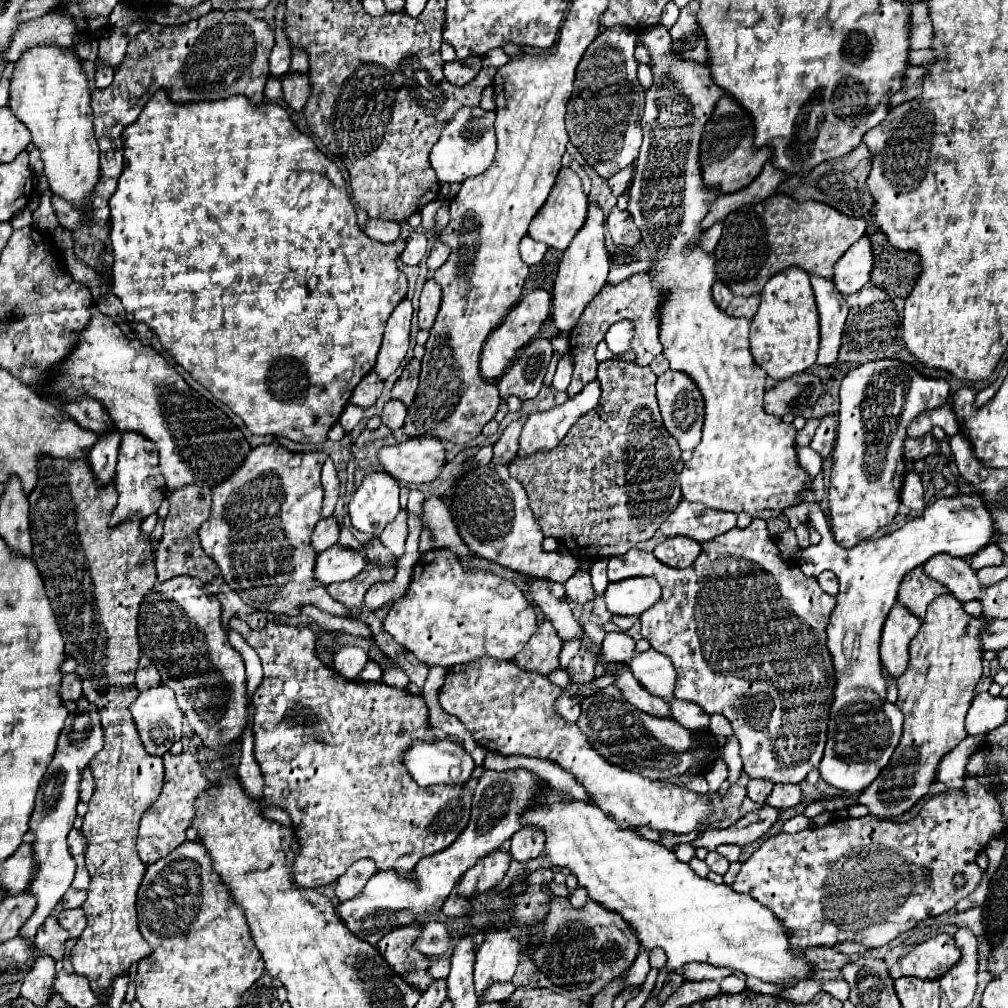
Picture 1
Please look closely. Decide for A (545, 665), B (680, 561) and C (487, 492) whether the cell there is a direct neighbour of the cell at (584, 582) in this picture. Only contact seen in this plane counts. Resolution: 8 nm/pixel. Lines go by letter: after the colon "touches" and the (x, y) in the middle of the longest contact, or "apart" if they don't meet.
A: apart
B: apart
C: touches (572, 576)

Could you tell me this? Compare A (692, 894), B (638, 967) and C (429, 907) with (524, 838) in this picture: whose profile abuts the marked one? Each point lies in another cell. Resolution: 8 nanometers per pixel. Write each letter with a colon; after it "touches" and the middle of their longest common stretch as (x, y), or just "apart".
A: touches (540, 831)
B: apart
C: touches (514, 834)

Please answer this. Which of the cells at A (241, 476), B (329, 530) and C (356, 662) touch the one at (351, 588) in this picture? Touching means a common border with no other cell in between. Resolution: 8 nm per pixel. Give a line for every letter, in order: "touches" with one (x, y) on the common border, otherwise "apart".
A: touches (335, 599)
B: apart
C: apart

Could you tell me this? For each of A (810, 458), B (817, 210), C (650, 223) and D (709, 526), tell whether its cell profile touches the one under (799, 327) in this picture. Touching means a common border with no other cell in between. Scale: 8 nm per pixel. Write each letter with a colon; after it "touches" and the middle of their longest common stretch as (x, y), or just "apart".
A: apart
B: touches (784, 270)
C: touches (752, 354)
D: apart

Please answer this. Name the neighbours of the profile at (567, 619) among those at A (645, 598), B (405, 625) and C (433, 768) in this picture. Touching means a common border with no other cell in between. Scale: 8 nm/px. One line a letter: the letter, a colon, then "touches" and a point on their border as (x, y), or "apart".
A: apart
B: touches (530, 599)
C: apart

